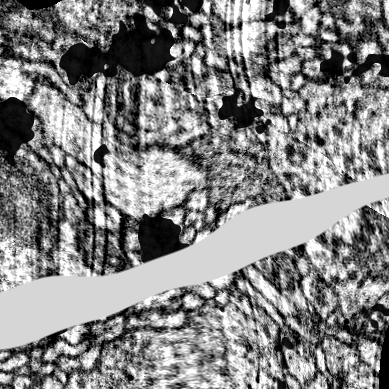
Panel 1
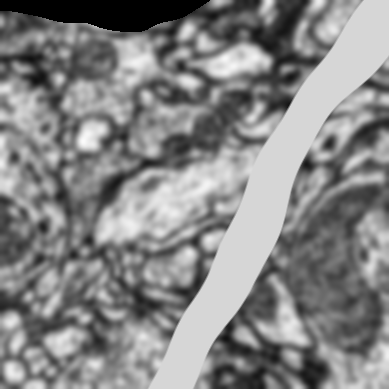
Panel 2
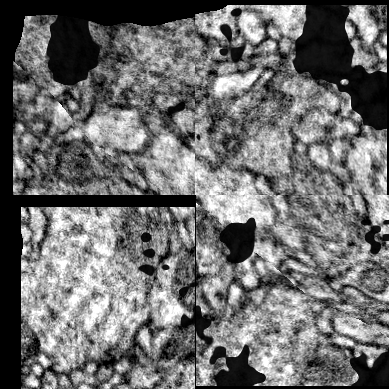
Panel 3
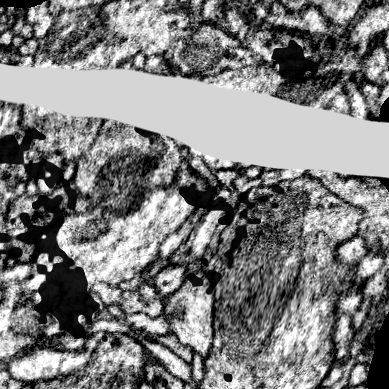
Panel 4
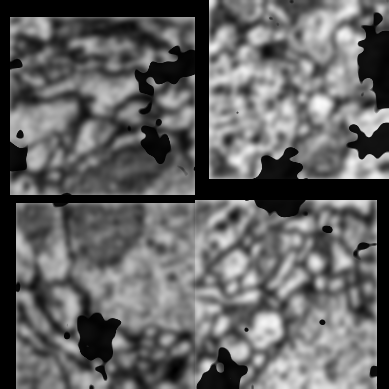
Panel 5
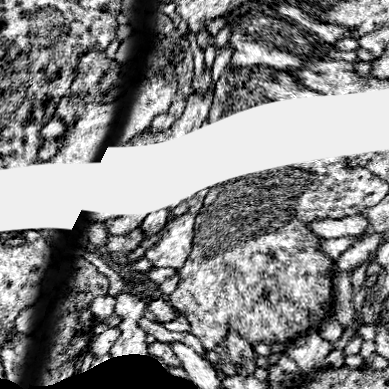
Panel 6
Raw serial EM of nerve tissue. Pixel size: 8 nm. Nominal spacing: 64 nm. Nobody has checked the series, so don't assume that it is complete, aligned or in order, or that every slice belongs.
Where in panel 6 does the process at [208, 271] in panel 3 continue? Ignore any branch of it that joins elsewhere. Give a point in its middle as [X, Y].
[122, 245]

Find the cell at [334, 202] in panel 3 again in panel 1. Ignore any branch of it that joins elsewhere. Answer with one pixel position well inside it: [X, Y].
[242, 176]

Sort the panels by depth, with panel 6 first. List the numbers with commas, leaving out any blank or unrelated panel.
6, 4, 2, 5, 1, 3

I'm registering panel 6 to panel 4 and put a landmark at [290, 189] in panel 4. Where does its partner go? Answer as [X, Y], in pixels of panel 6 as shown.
[278, 85]

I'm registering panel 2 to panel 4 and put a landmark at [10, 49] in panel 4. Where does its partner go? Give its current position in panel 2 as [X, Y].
[46, 62]

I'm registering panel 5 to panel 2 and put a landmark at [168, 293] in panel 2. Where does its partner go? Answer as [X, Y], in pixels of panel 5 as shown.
[368, 269]

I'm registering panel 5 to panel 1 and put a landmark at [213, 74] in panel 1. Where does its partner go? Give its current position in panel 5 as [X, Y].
[354, 18]

